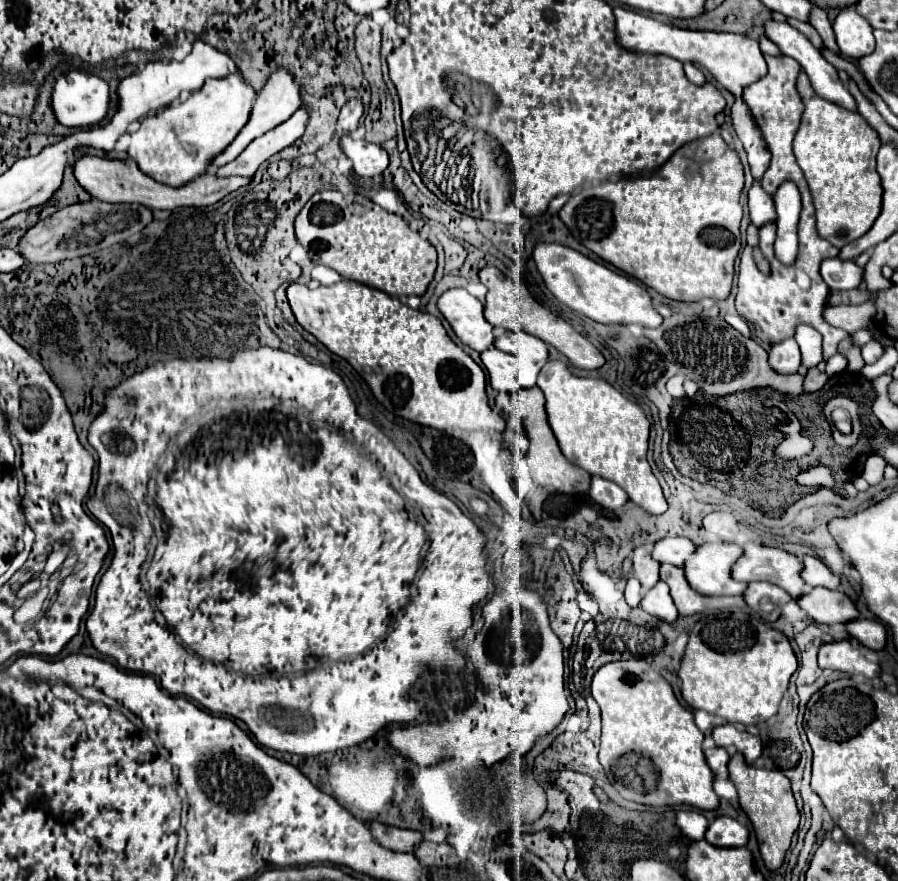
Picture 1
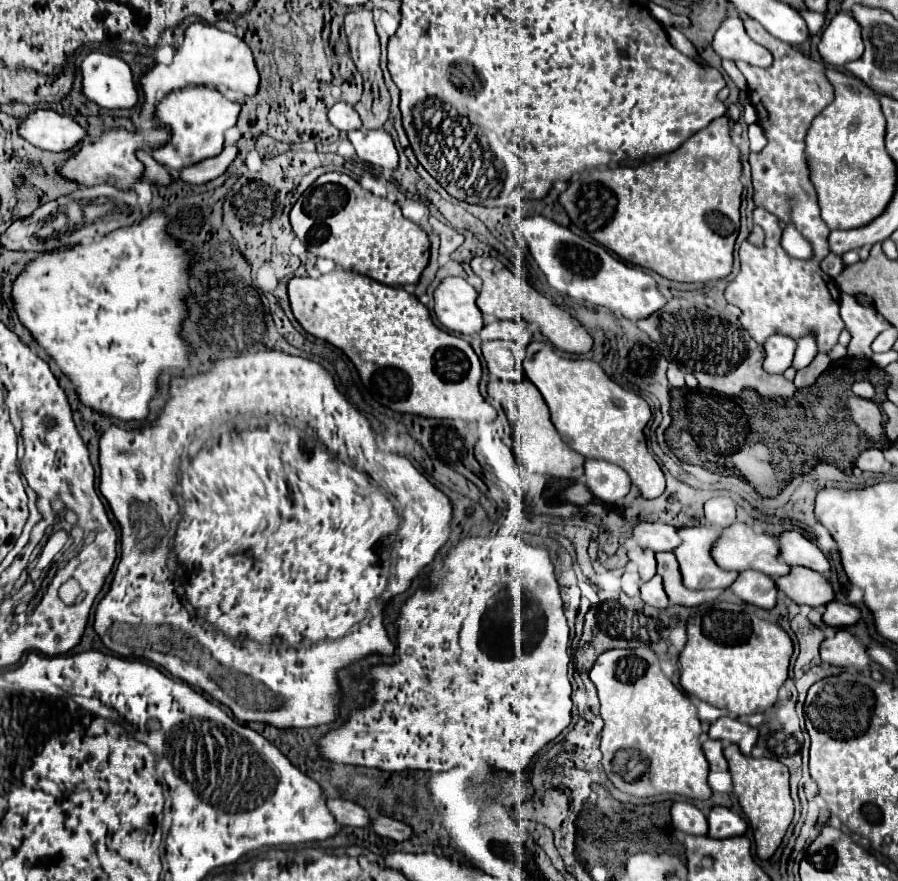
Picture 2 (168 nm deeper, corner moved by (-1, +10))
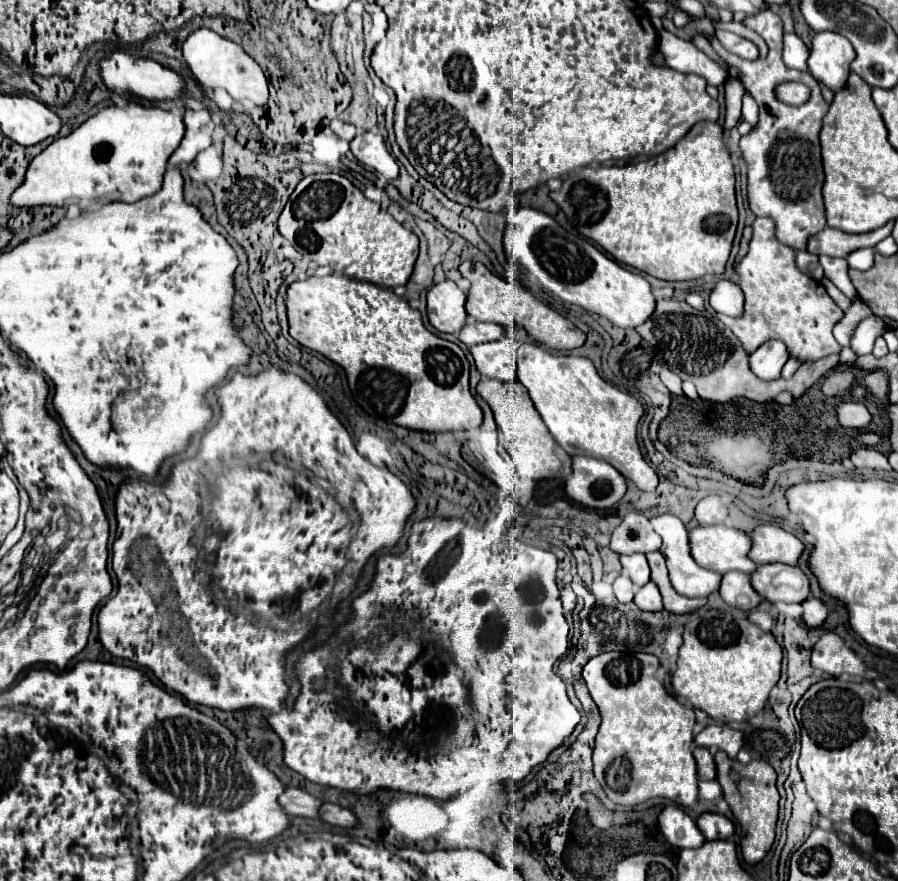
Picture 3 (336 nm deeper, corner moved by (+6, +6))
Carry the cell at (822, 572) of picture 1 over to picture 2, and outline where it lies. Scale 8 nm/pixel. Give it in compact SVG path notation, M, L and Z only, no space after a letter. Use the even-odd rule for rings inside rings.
M786 530L778 536L780 544L780 560L784 560L790 566L806 566L810 570L816 570L820 574L830 572L830 564L826 556L820 552L818 546L814 546L810 540L806 540L796 530Z

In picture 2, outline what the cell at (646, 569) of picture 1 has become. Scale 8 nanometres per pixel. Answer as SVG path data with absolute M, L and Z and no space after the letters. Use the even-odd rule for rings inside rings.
M634 548L628 552L628 558L638 566L640 578L646 582L656 574L656 558L652 550L644 550L644 548Z

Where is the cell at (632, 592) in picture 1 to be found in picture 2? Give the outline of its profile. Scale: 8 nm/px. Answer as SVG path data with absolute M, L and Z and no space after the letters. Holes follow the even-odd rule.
M628 561L624 576L622 576L622 590L628 594L628 596L638 596L640 587L644 584L641 581L638 567L631 561Z

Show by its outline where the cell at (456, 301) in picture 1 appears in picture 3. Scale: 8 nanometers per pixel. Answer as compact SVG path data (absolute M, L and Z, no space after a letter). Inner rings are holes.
M451 280L431 286L427 292L427 316L439 332L459 334L465 326L465 292Z

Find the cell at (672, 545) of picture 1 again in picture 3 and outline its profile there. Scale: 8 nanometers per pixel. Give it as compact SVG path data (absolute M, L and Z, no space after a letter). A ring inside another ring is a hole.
M629 512L623 522L615 528L609 548L617 554L635 554L635 552L655 552L661 548L661 538L653 530L645 514Z

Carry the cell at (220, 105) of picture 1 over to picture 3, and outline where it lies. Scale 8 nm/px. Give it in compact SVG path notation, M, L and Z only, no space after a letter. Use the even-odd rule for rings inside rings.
M185 108L183 122L185 122L185 136L183 136L179 148L171 154L169 166L191 164L201 150L205 150L213 144L211 134L215 130L215 122L207 108L203 108L203 110Z

